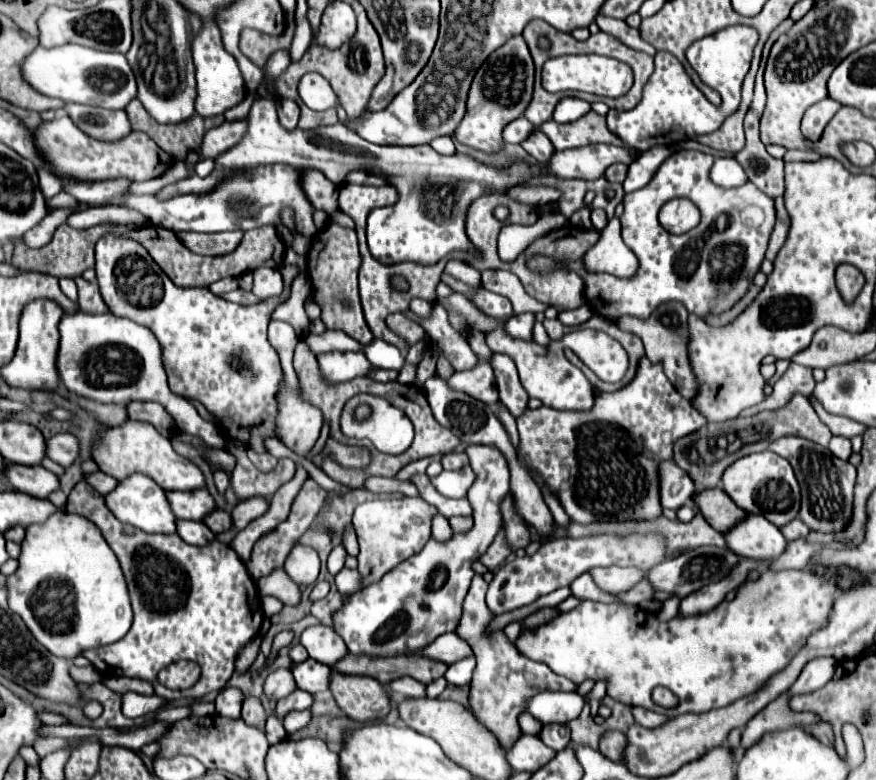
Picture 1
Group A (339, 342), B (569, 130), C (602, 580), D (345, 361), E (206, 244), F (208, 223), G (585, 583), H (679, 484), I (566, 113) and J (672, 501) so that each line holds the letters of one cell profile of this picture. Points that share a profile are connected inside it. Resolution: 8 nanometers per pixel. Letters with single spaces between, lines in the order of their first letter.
A
B
C
D
E
F
G
H J
I

